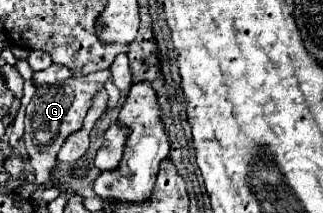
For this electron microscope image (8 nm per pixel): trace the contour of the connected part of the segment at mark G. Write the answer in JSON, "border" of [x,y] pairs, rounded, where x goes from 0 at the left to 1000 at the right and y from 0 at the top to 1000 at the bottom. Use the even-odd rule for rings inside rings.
{"border":[[[313,329],[269,357],[226,357],[214,376],[170,385],[170,394],[133,394],[115,413],[108,451],[96,460],[77,516],[77,629],[71,629],[77,704],[108,817],[108,864],[133,864],[158,845],[170,742],[189,685],[226,620],[238,620],[257,592],[257,554],[282,498],[294,432],[319,413],[337,357],[344,357],[337,329]]]}

